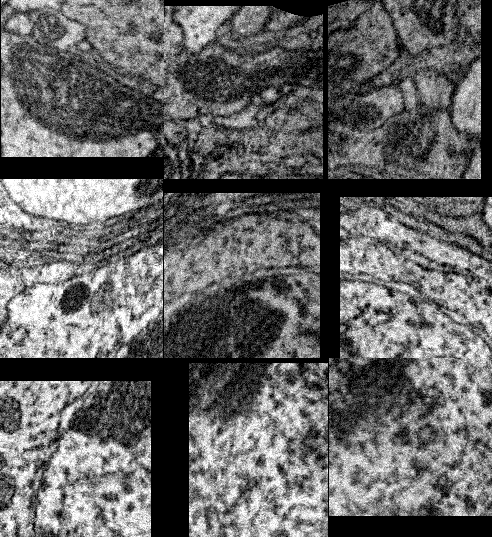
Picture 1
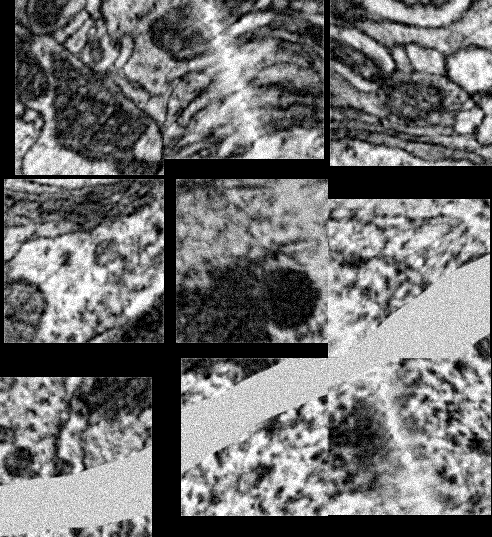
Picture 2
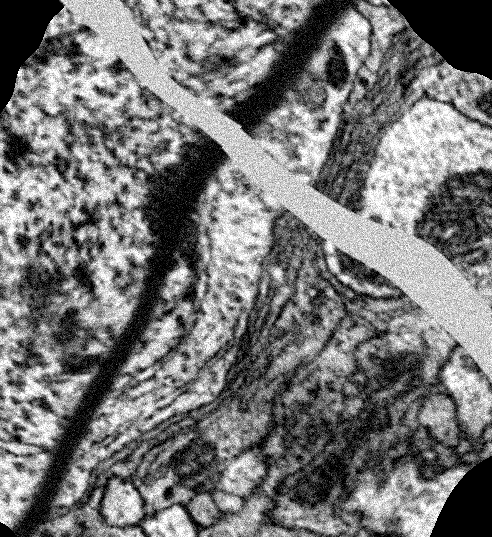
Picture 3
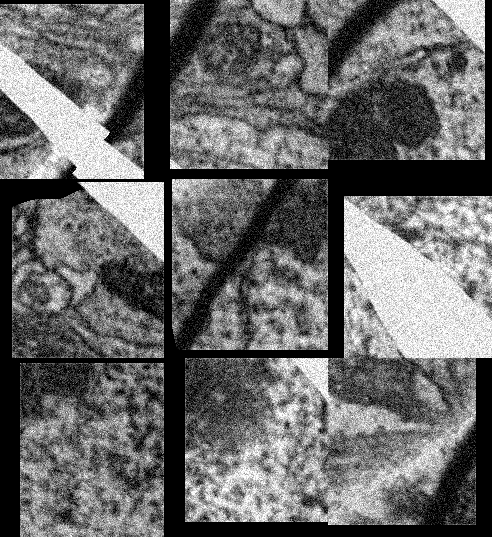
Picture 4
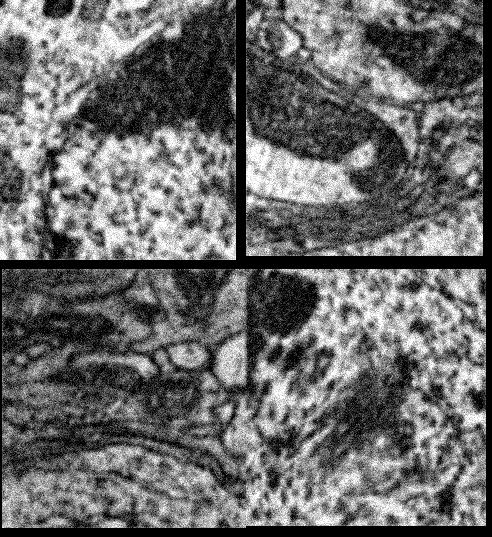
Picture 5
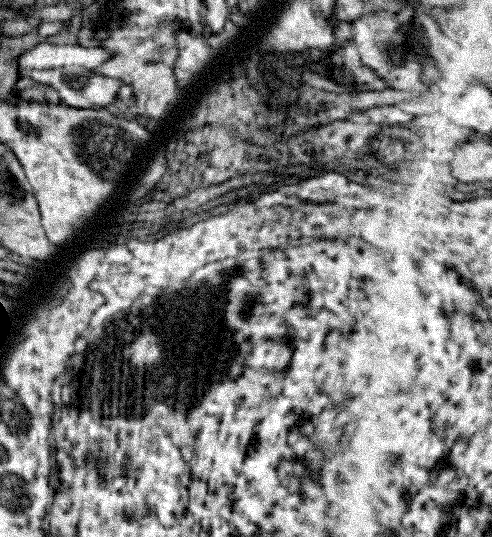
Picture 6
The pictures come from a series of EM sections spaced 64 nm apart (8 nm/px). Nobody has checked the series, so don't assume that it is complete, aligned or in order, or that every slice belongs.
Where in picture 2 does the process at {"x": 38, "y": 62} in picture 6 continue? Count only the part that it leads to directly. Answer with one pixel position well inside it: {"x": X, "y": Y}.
{"x": 94, "y": 5}

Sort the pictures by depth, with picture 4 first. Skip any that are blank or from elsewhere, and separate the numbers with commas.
4, 2, 5, 1, 3, 6

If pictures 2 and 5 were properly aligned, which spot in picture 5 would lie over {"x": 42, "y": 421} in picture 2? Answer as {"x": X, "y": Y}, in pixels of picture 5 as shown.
{"x": 41, "y": 139}

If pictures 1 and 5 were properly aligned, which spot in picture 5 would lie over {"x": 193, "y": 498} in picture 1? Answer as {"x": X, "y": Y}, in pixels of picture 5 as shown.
{"x": 183, "y": 207}

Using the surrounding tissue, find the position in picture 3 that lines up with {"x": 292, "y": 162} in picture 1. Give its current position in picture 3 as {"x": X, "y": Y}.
{"x": 271, "y": 364}

